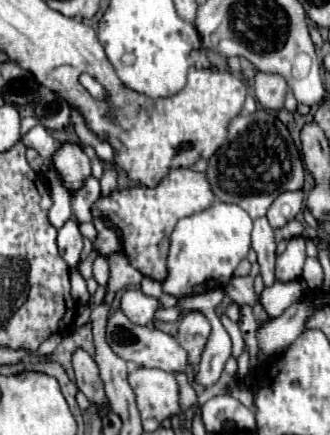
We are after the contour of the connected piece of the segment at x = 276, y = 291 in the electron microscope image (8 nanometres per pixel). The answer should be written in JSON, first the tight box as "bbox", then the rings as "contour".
{"bbox":[258,281,304,317],"contour":[[[276,281],[272,287],[264,287],[262,289],[258,303],[262,303],[262,307],[266,307],[266,313],[270,317],[278,317],[292,303],[302,299],[302,295],[304,295],[304,289],[302,289],[300,281],[292,281],[292,283]]]}

